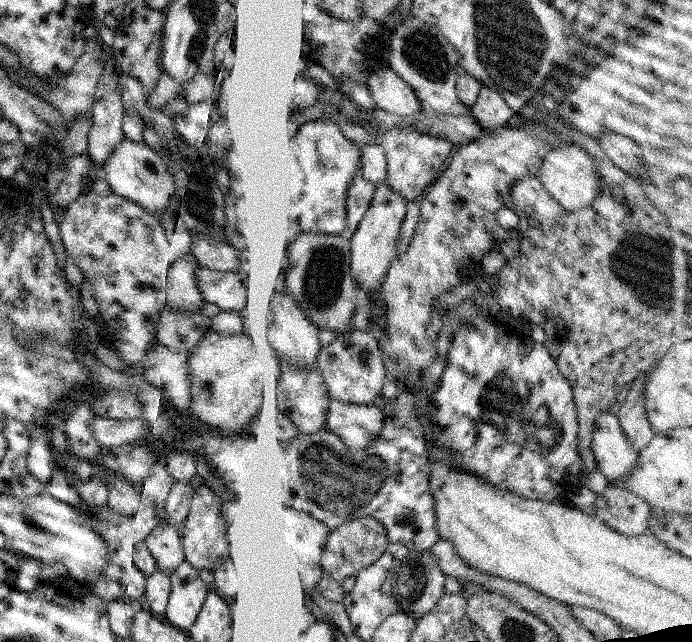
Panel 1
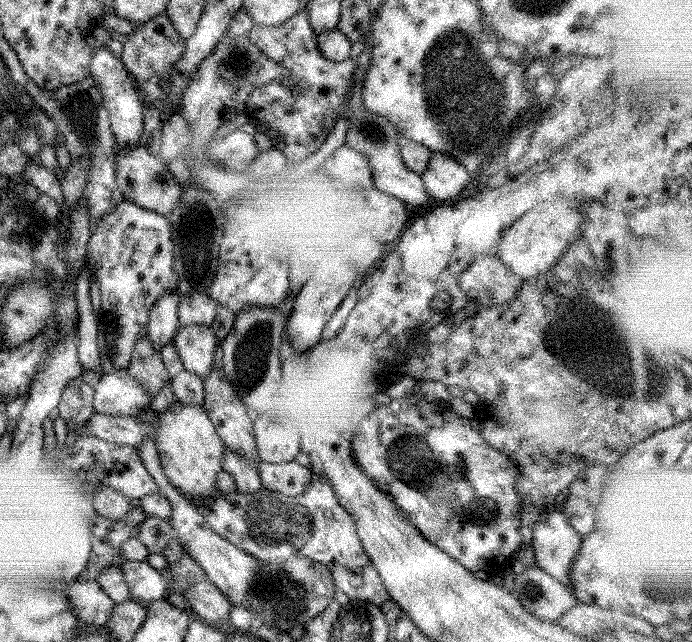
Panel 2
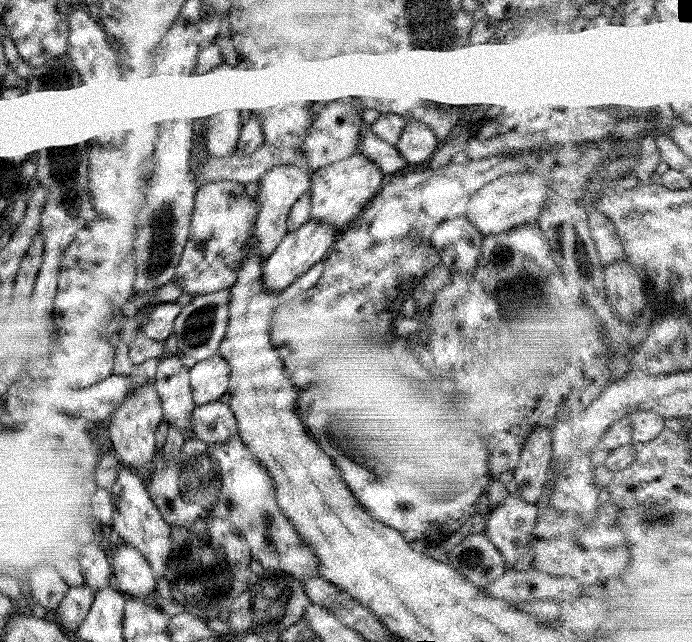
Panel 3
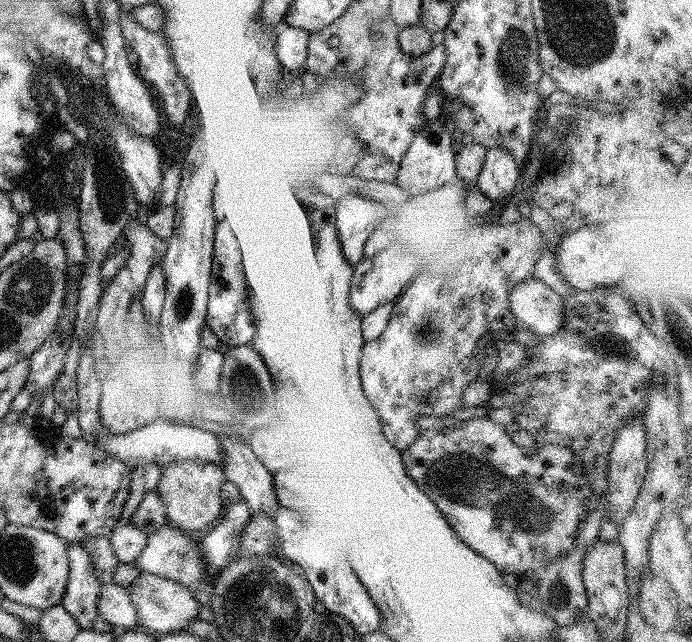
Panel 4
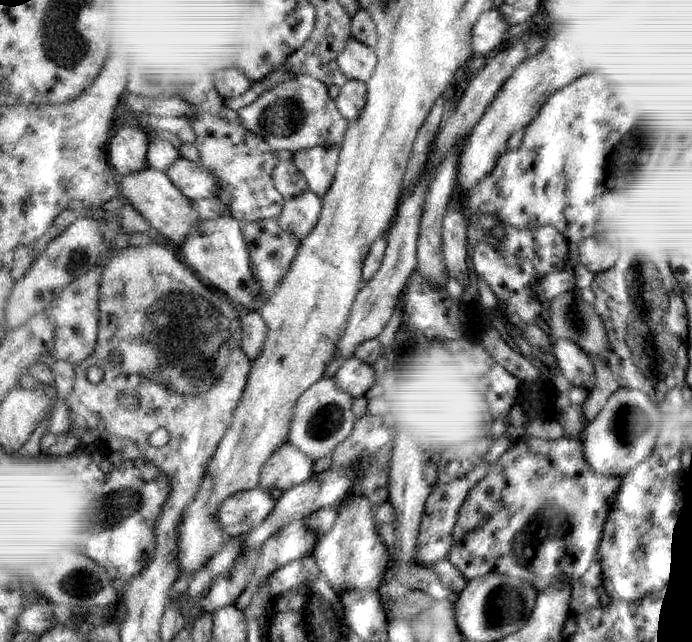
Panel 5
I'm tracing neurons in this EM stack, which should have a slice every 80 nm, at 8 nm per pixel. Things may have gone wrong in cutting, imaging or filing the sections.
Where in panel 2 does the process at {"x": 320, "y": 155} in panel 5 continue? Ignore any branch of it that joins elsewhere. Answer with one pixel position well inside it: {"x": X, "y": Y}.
{"x": 233, "y": 154}

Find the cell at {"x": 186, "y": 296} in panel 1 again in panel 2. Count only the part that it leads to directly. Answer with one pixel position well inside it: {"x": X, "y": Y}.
{"x": 162, "y": 322}

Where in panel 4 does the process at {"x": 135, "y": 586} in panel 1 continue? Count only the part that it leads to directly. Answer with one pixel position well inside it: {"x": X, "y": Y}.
{"x": 57, "y": 627}

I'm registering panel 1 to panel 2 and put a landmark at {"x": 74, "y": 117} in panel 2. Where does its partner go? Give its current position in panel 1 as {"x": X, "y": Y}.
{"x": 63, "y": 108}

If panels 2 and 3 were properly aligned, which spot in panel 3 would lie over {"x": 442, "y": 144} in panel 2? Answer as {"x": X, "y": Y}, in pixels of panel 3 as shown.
{"x": 416, "y": 121}

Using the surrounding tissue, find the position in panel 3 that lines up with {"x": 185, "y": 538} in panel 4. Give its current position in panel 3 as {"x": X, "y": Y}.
{"x": 136, "y": 491}

